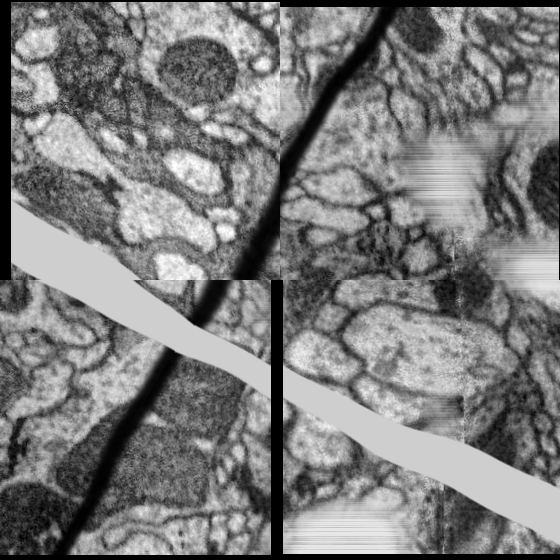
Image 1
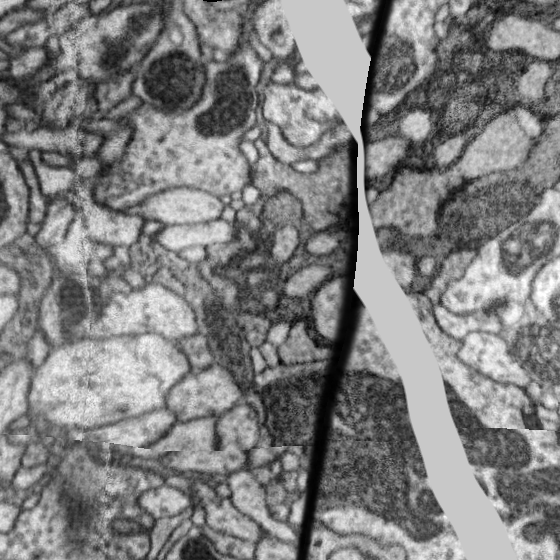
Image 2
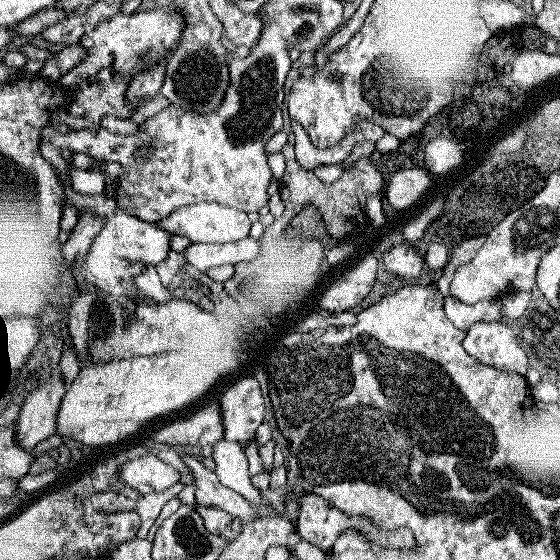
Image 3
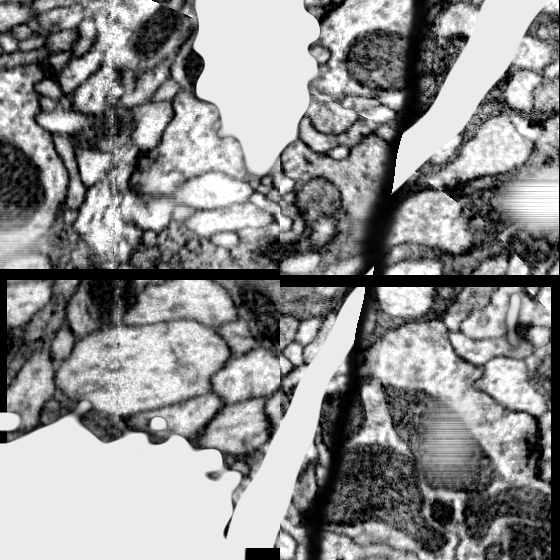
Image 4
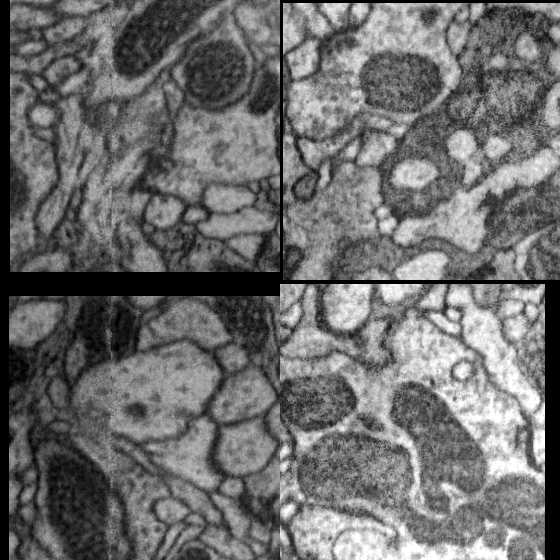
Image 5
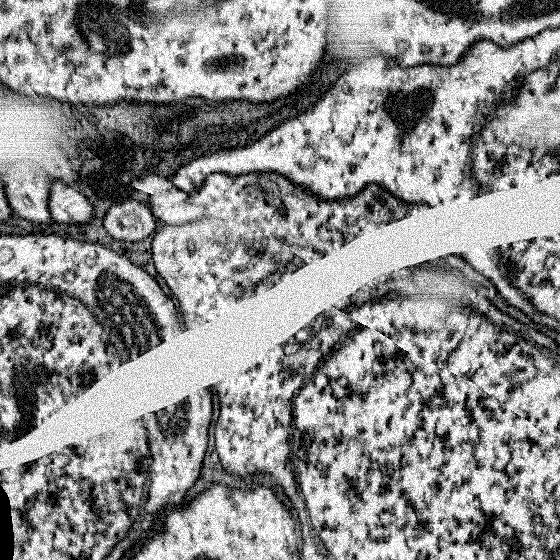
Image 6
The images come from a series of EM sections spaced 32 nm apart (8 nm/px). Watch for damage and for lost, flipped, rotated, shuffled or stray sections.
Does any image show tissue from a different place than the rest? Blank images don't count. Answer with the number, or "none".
6

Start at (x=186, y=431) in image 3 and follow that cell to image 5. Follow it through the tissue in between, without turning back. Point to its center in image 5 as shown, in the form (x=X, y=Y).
(x=244, y=449)

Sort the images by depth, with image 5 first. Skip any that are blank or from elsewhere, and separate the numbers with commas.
5, 1, 4, 2, 3

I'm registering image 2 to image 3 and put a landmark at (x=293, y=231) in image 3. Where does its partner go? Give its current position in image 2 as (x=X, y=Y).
(x=266, y=216)

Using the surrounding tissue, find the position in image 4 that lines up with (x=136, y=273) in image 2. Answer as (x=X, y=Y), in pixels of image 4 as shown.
(x=162, y=260)

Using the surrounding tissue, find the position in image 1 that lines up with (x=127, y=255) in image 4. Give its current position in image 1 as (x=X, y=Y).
(x=439, y=256)

